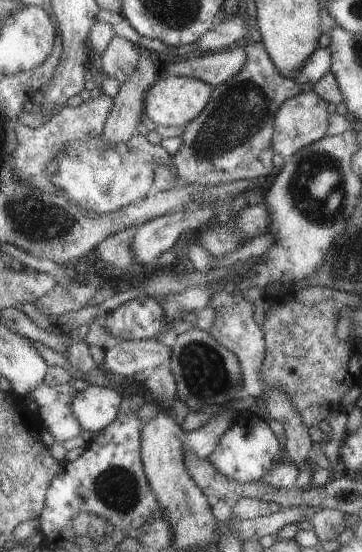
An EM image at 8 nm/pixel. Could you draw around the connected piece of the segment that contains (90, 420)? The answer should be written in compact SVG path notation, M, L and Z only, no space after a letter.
M88 385L76 393L71 409L84 430L104 431L118 416L123 395L108 386Z

